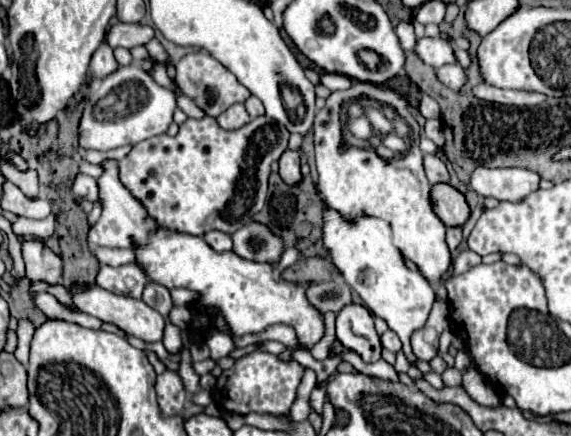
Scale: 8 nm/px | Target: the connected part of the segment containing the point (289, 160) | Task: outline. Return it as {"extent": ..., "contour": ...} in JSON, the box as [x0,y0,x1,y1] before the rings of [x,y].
{"extent":[279,149,302,183],"contour":[[[286,149],[279,159],[279,175],[286,183],[298,183],[302,179],[300,175],[300,157],[302,151]]]}

